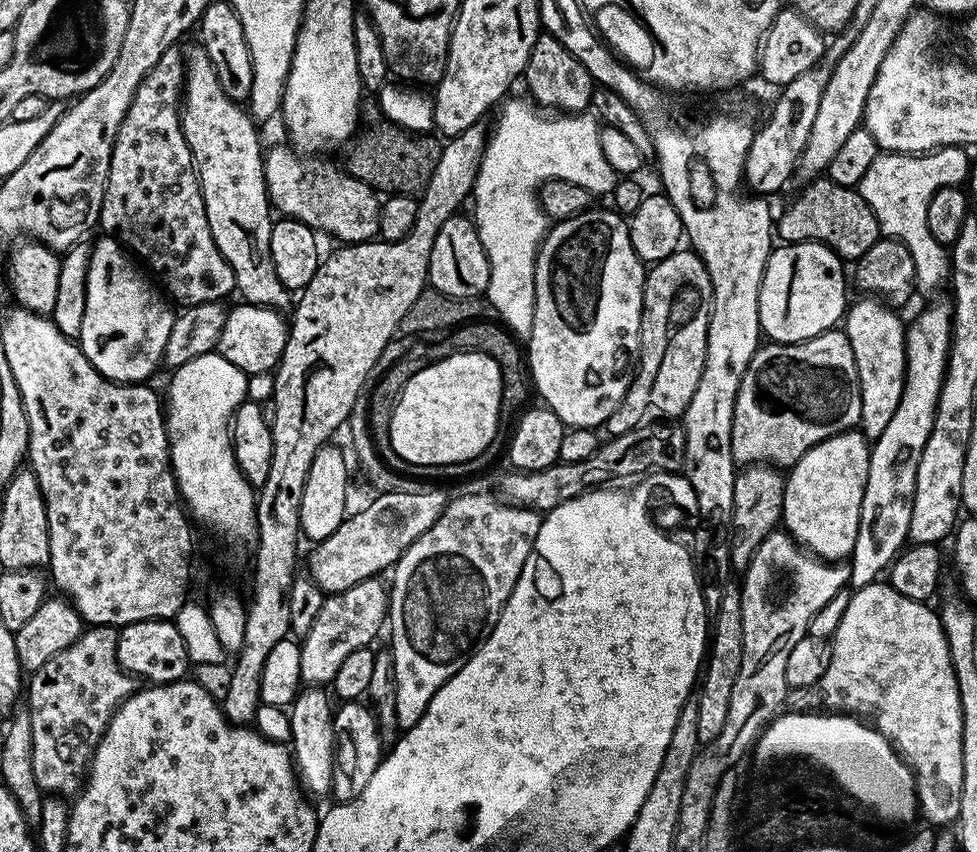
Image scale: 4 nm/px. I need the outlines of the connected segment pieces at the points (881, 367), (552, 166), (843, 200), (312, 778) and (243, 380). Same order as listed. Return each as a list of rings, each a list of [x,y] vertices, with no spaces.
[[[860,299],[864,300],[858,301],[856,305],[853,303],[847,309],[842,321],[842,331],[848,335],[850,350],[854,350],[854,362],[858,370],[858,386],[862,398],[862,414],[858,428],[867,440],[875,442],[882,434],[882,430],[886,430],[890,418],[894,418],[898,402],[902,402],[906,364],[906,324],[892,313],[895,311],[883,299]]]
[[[509,99],[499,109],[500,117],[497,118],[496,125],[488,132],[488,143],[485,144],[484,153],[480,159],[471,199],[476,200],[474,223],[484,247],[484,253],[488,255],[490,266],[486,299],[494,306],[497,317],[513,336],[526,338],[531,334],[534,326],[536,255],[540,249],[540,242],[550,227],[549,217],[545,216],[540,203],[538,189],[548,180],[565,180],[574,182],[593,194],[599,194],[599,192],[608,194],[613,191],[618,177],[614,170],[610,170],[610,162],[602,158],[601,125],[595,115],[549,114],[527,99],[524,99],[525,101],[511,100]]]
[[[827,178],[809,180],[803,187],[793,198],[792,205],[781,216],[779,213],[778,236],[779,239],[781,236],[781,241],[789,244],[824,244],[841,260],[855,262],[881,239],[878,218],[874,218],[874,210],[866,206],[856,188],[847,188]]]
[[[308,686],[297,695],[287,713],[292,731],[290,748],[296,759],[298,783],[305,793],[327,797],[332,790],[332,775],[336,769],[336,735],[332,729],[334,704],[328,701],[323,687]]]
[[[217,351],[207,352],[173,369],[165,401],[165,424],[168,436],[168,456],[175,474],[181,501],[193,519],[216,516],[222,510],[232,510],[238,520],[248,520],[250,497],[256,494],[236,461],[233,446],[232,419],[238,407],[247,401],[248,374],[239,370]]]

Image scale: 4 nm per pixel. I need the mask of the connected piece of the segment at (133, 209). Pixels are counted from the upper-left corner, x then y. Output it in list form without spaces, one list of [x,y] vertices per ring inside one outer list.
[[[176,46],[168,48],[166,54],[158,58],[156,65],[138,86],[130,102],[130,110],[126,110],[126,118],[122,118],[122,126],[118,126],[98,224],[100,228],[104,227],[107,235],[119,240],[129,253],[135,254],[141,261],[144,259],[152,267],[151,275],[177,305],[191,306],[223,301],[223,296],[236,292],[236,283],[234,270],[230,270],[210,234],[210,222],[206,218],[206,206],[200,193],[200,178],[196,175],[190,146],[186,146],[186,138],[182,134],[180,110],[186,60],[178,49]]]

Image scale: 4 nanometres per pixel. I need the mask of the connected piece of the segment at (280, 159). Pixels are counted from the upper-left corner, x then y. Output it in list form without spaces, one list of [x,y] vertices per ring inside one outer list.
[[[287,145],[284,146],[276,146],[272,150],[271,148],[265,153],[265,159],[264,159],[264,177],[266,178],[267,182],[267,192],[268,192],[268,198],[269,203],[272,204],[272,206],[285,217],[288,217],[289,219],[296,219],[301,220],[305,225],[307,225],[309,228],[313,230],[324,230],[326,233],[336,236],[338,239],[340,239],[341,243],[349,244],[349,243],[367,243],[370,239],[375,239],[379,235],[380,231],[380,214],[381,214],[381,199],[379,196],[379,193],[376,192],[375,189],[372,189],[370,185],[362,182],[360,179],[355,179],[353,176],[349,175],[347,171],[344,171],[343,169],[336,169],[336,168],[327,168],[327,166],[318,161],[320,159],[318,158],[312,158],[316,160],[304,160],[308,158],[303,158],[298,152],[296,152],[295,149],[292,149],[291,147],[288,147]]]

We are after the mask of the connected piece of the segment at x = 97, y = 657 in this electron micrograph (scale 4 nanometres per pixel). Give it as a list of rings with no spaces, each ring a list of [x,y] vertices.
[[[88,626],[80,633],[80,636],[70,646],[66,646],[66,650],[62,650],[58,654],[54,654],[54,658],[50,658],[50,662],[40,667],[37,672],[31,673],[30,680],[32,680],[29,688],[27,685],[26,694],[28,690],[28,704],[26,704],[26,711],[30,714],[30,726],[34,734],[34,778],[38,782],[41,793],[44,794],[59,794],[64,798],[72,798],[79,793],[82,787],[82,777],[85,775],[86,769],[92,763],[92,751],[95,749],[96,743],[104,737],[104,731],[108,728],[108,723],[112,720],[112,715],[116,709],[132,695],[134,691],[133,677],[125,672],[120,667],[116,651],[118,650],[118,642],[120,637],[117,629],[112,626]]]

